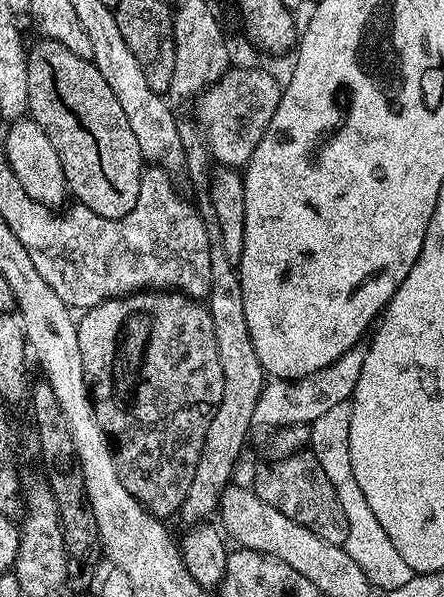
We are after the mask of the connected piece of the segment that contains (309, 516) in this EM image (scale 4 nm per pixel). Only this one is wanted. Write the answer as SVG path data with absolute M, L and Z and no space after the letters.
M300 451L292 453L287 458L270 460L270 465L265 465L255 473L251 483L273 483L273 497L275 501L287 499L287 497L299 497L299 501L289 501L289 509L283 510L283 515L287 519L295 519L307 531L315 531L319 539L327 539L327 543L344 545L347 539L347 519L343 515L343 507L339 507L339 495L335 495L335 487L331 487L331 479L327 479L327 474L323 467L313 458L312 452Z

